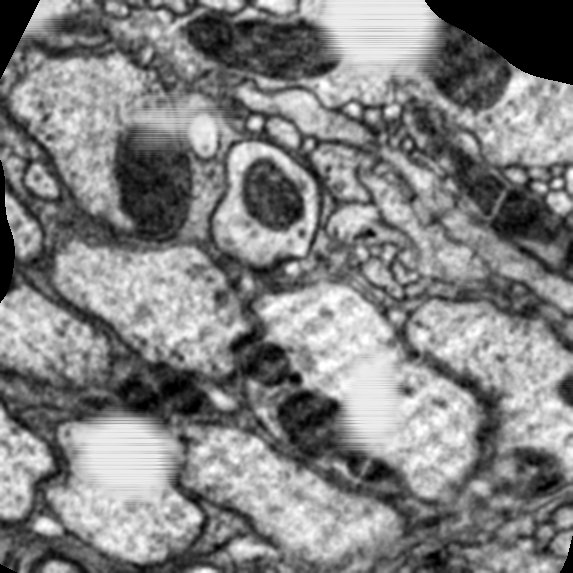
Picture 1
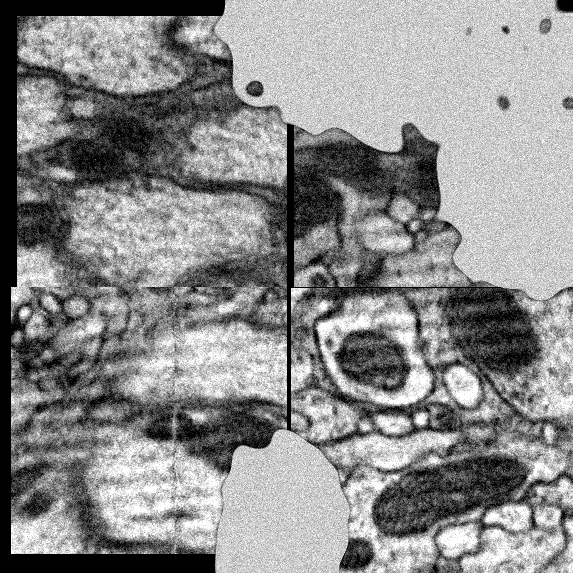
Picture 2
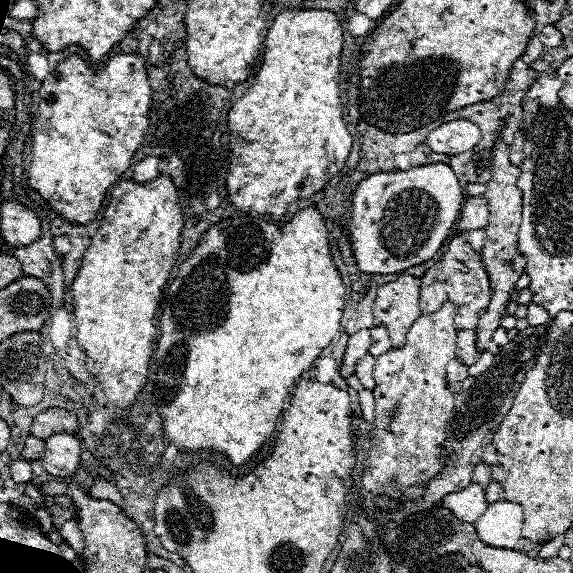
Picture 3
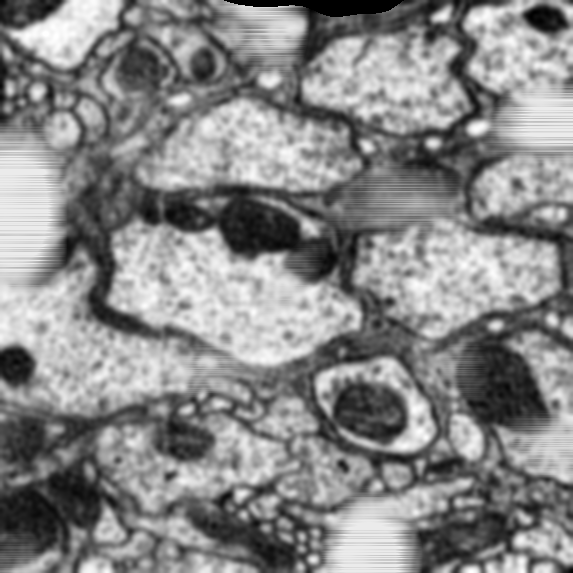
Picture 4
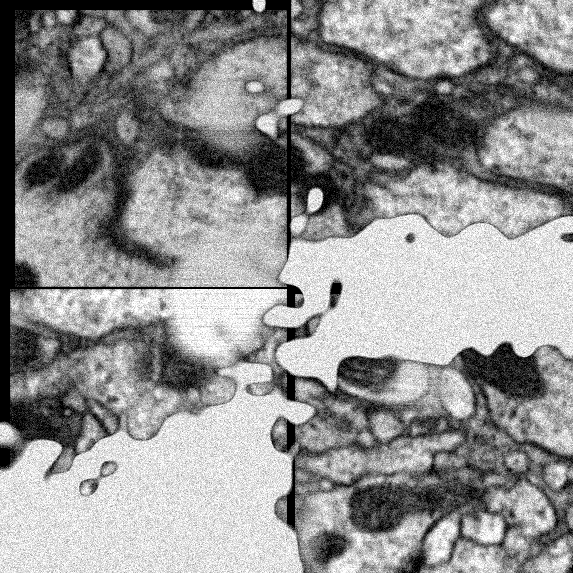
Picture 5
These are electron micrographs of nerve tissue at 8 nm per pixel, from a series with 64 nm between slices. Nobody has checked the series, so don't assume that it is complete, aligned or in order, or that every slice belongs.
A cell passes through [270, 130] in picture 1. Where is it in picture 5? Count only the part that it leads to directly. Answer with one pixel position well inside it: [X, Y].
[386, 425]

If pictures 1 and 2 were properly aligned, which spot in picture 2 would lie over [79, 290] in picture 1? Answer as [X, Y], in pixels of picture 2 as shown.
[228, 205]

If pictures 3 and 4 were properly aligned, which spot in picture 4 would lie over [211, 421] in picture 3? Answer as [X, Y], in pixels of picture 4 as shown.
[131, 265]

